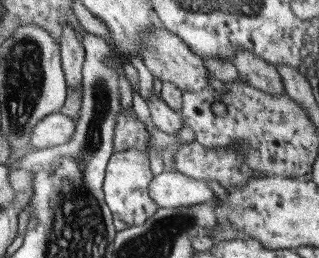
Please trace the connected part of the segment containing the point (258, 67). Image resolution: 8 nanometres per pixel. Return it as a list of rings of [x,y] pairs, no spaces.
[[[238,46],[238,50],[234,52],[234,56],[228,62],[236,68],[242,84],[262,90],[264,94],[286,94],[284,82],[278,76],[276,68],[266,64],[264,60],[252,56],[252,52],[244,50],[242,46]]]

